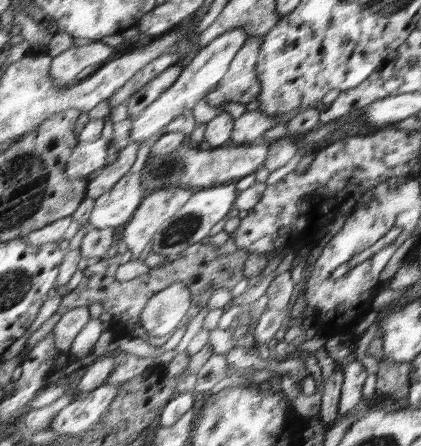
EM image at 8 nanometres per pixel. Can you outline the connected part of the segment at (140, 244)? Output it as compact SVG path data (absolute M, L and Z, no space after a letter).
M170 186L152 191L123 234L123 241L133 252L132 260L136 261L142 256L142 252L156 237L161 226L190 203L195 191L182 186Z

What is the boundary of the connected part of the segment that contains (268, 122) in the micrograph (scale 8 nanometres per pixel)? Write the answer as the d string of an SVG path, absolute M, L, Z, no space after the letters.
M258 110L246 111L234 121L231 144L243 145L261 141L266 130L276 126L276 123L282 123L284 119L286 119L286 114L284 116L266 116Z

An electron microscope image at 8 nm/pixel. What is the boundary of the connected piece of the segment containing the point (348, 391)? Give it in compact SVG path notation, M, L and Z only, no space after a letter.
M358 361L348 363L344 367L343 385L338 404L338 416L344 416L348 410L352 410L362 397L362 386L366 382L368 370L364 364Z

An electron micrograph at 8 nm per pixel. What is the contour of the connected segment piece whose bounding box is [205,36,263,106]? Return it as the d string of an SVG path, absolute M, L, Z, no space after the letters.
M251 36L244 41L235 54L230 71L205 99L211 106L228 102L248 104L261 94L261 80L257 74L257 60L260 56L262 37Z

